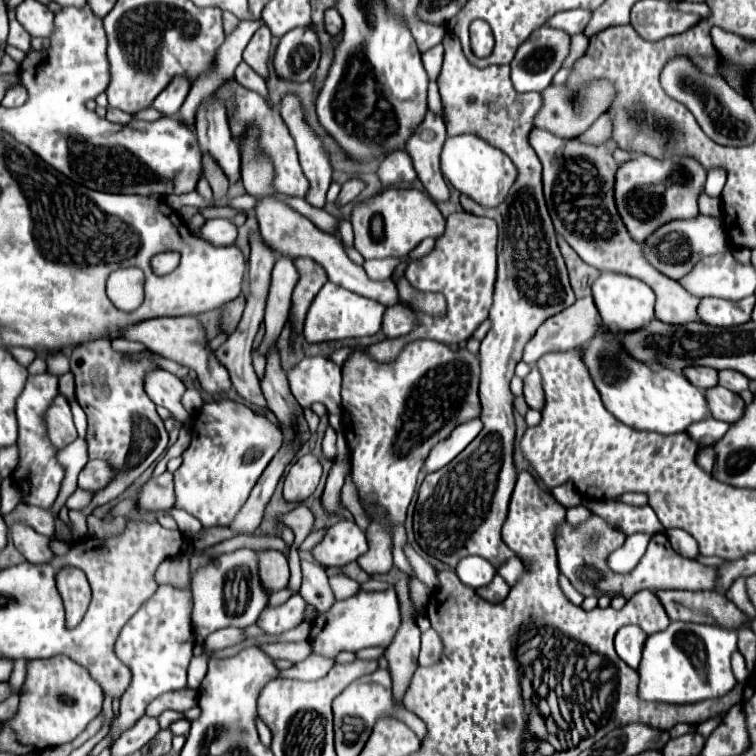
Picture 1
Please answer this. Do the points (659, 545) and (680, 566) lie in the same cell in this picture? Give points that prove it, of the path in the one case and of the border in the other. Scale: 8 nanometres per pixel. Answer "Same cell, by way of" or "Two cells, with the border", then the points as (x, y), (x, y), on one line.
Same cell, by way of (660, 565)

